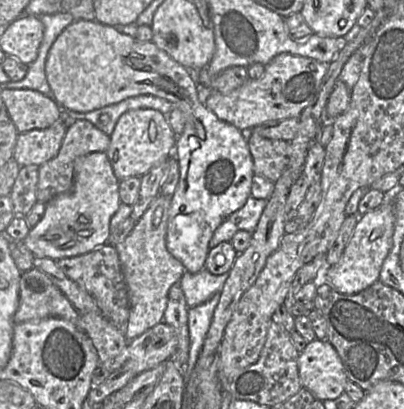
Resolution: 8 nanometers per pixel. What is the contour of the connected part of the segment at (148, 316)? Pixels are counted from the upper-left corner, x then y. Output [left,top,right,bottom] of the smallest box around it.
[114,194,185,340]

